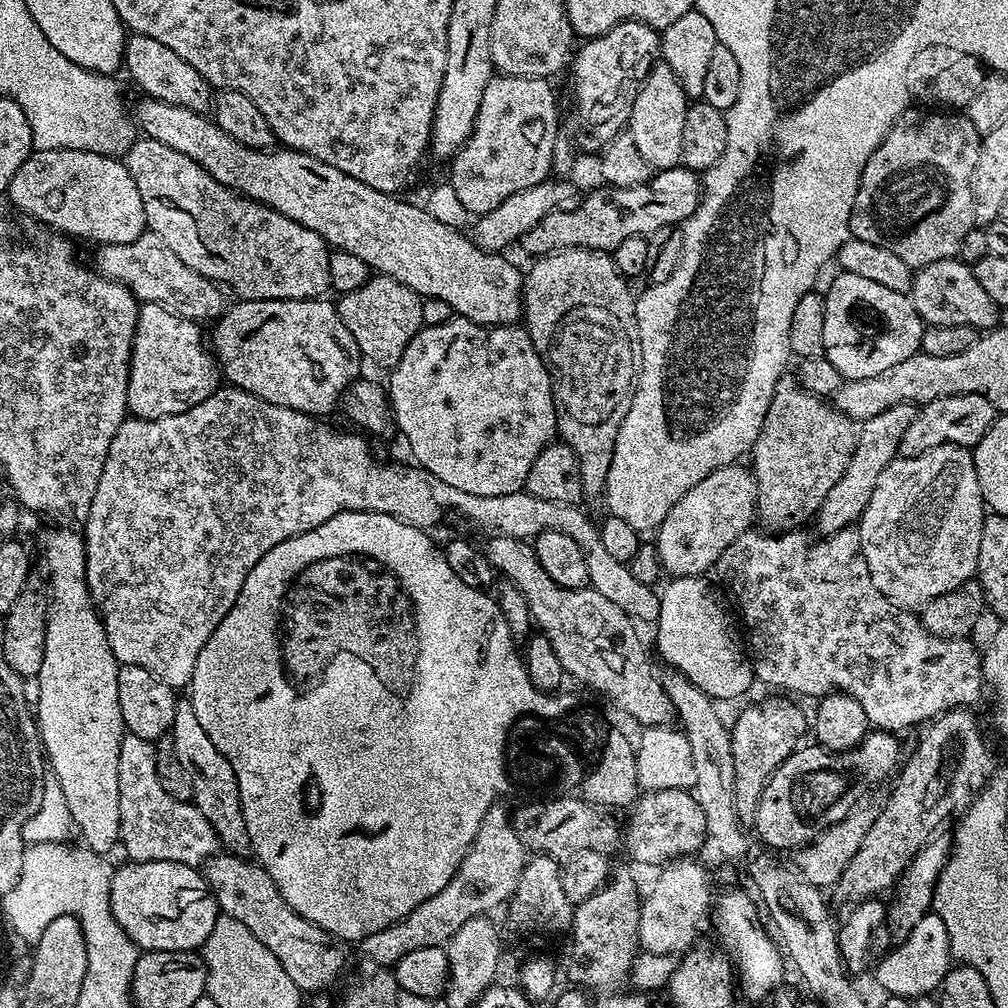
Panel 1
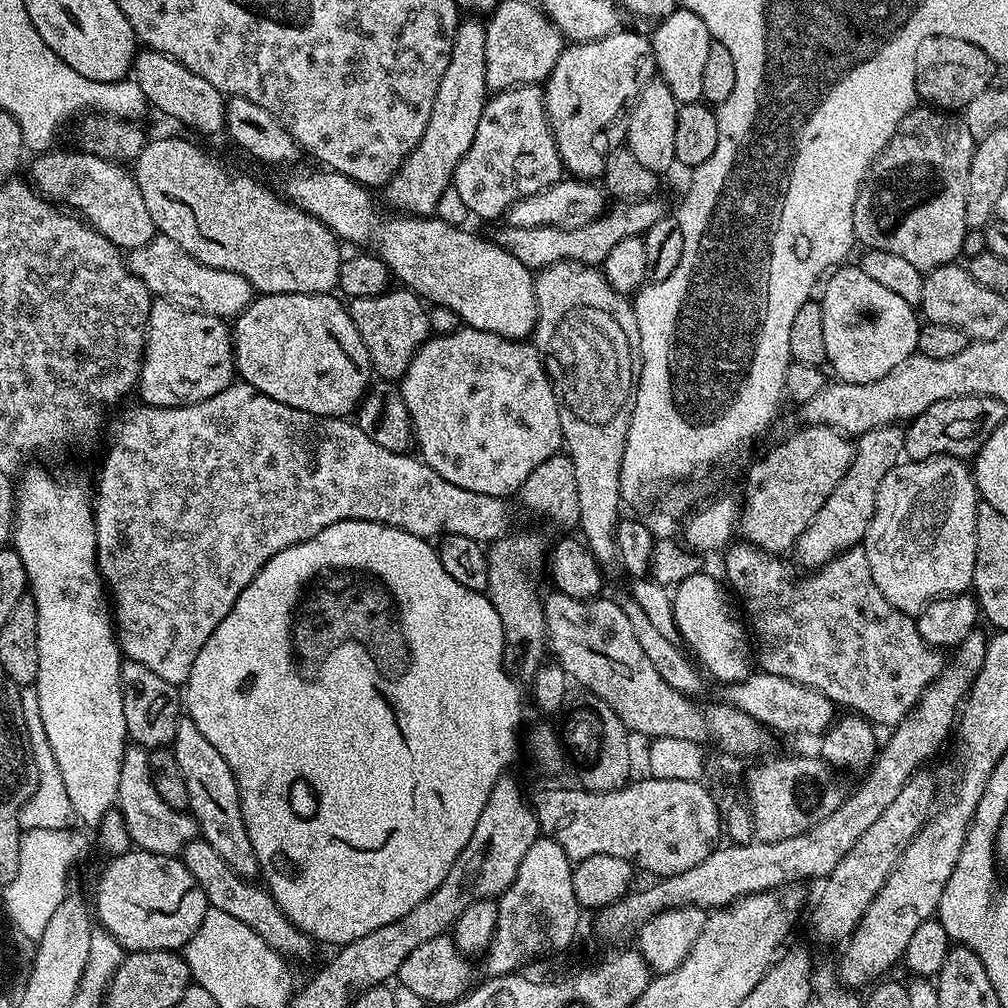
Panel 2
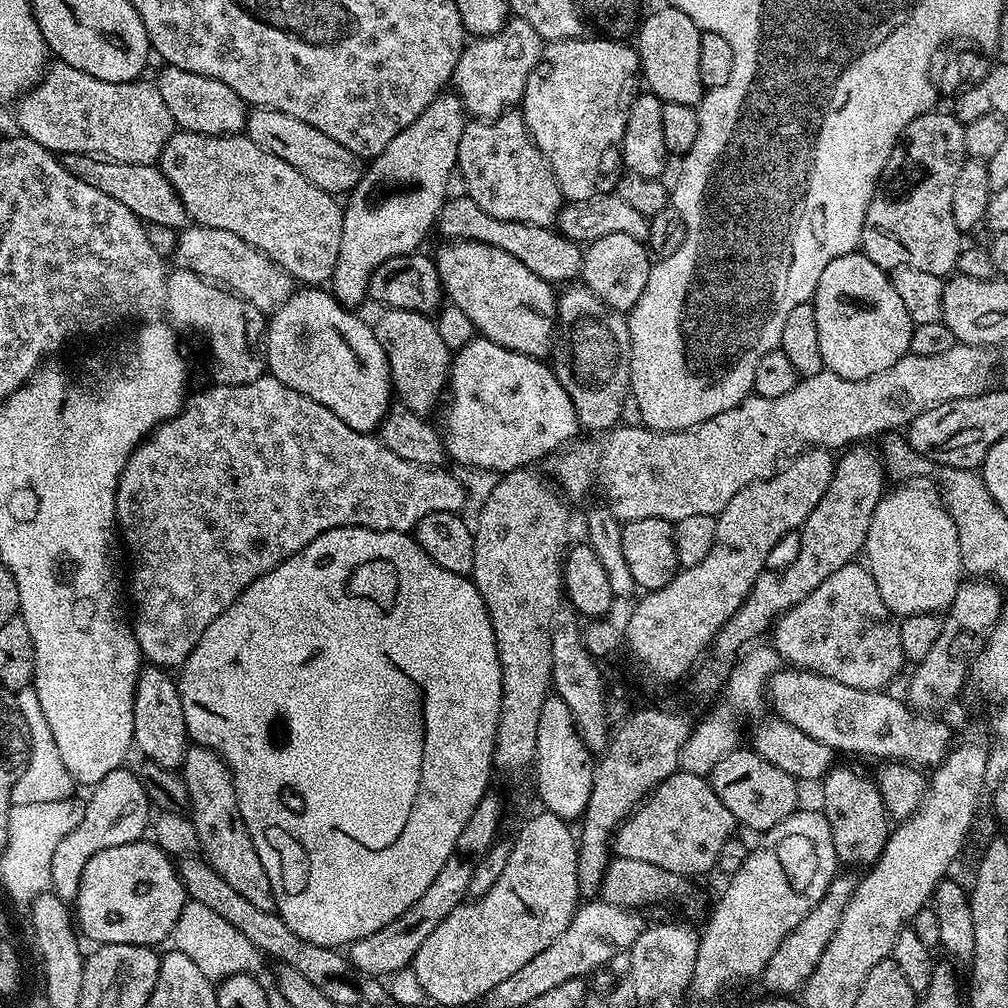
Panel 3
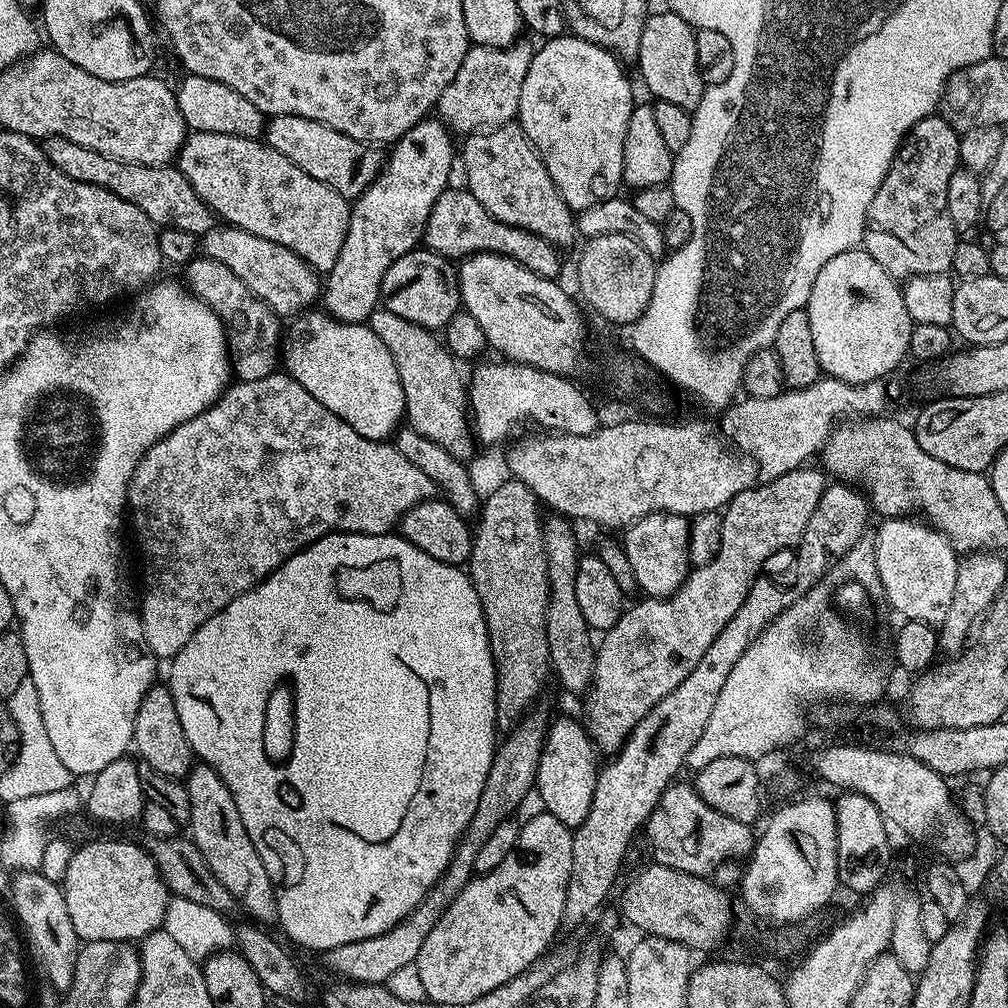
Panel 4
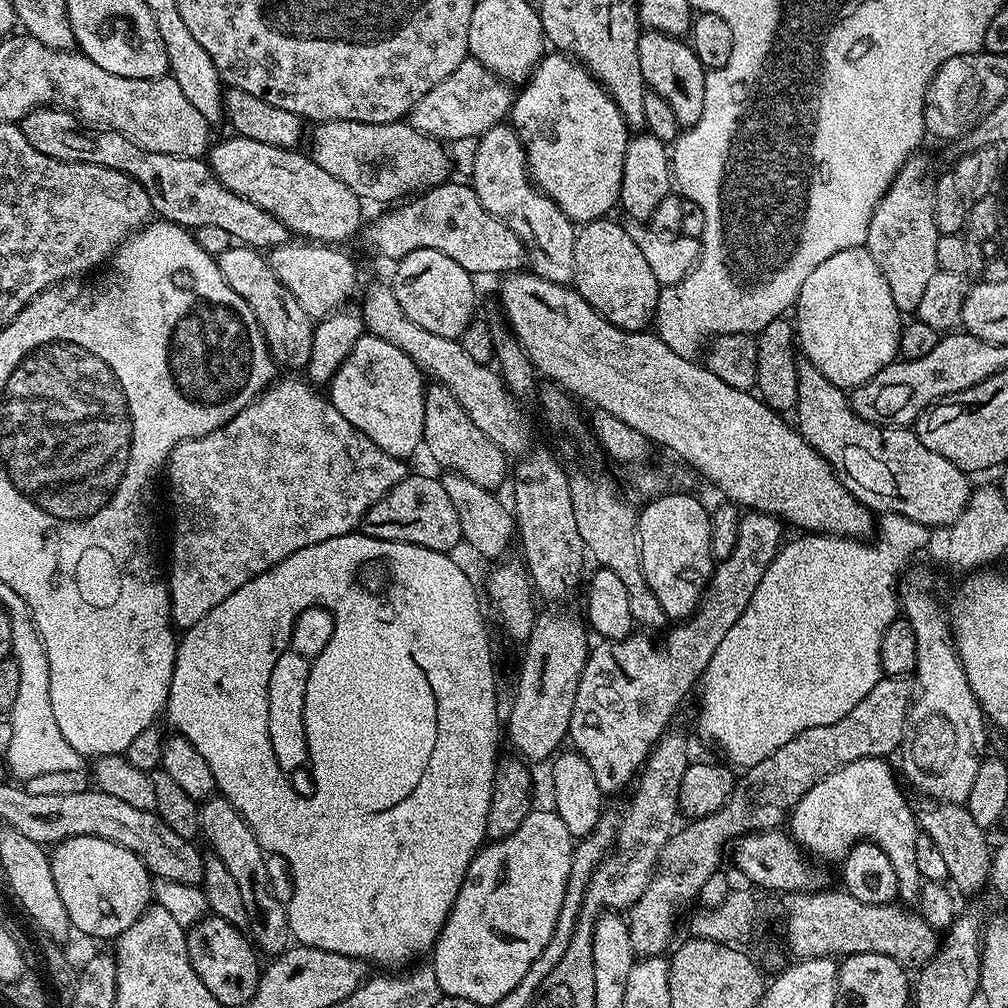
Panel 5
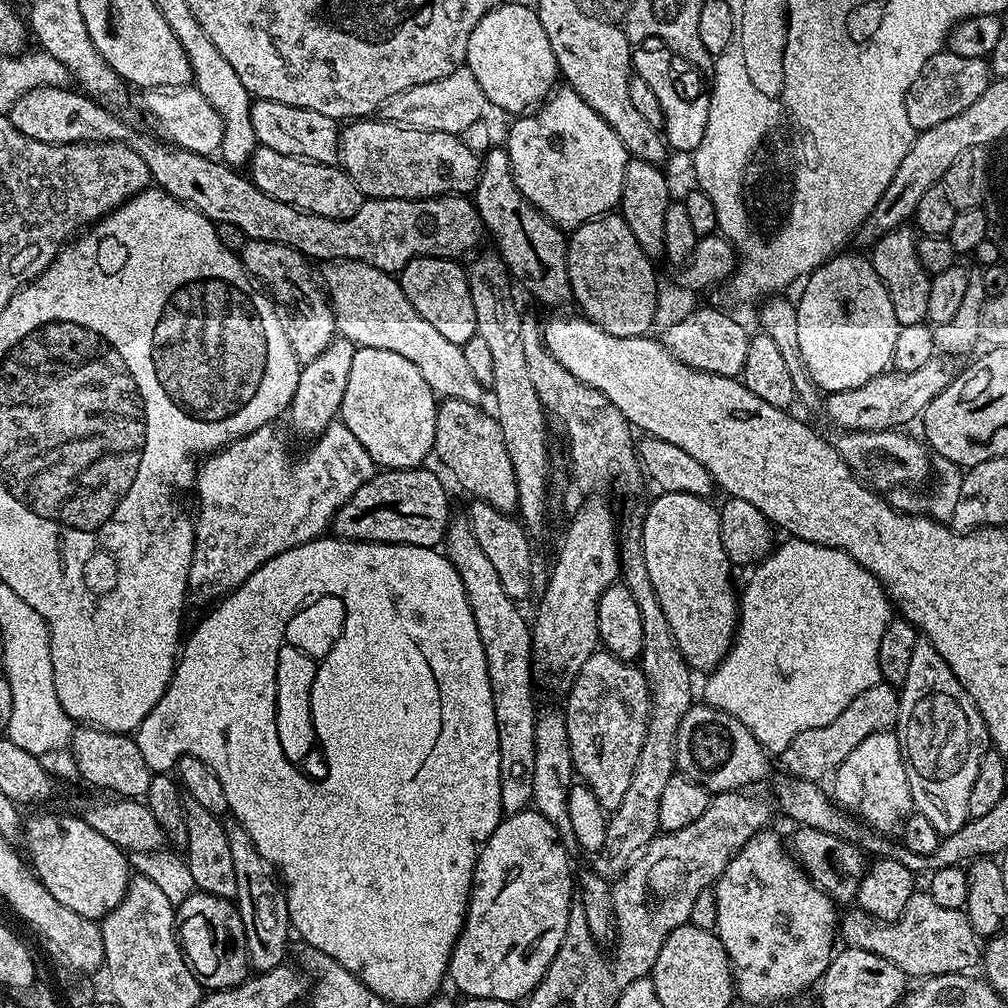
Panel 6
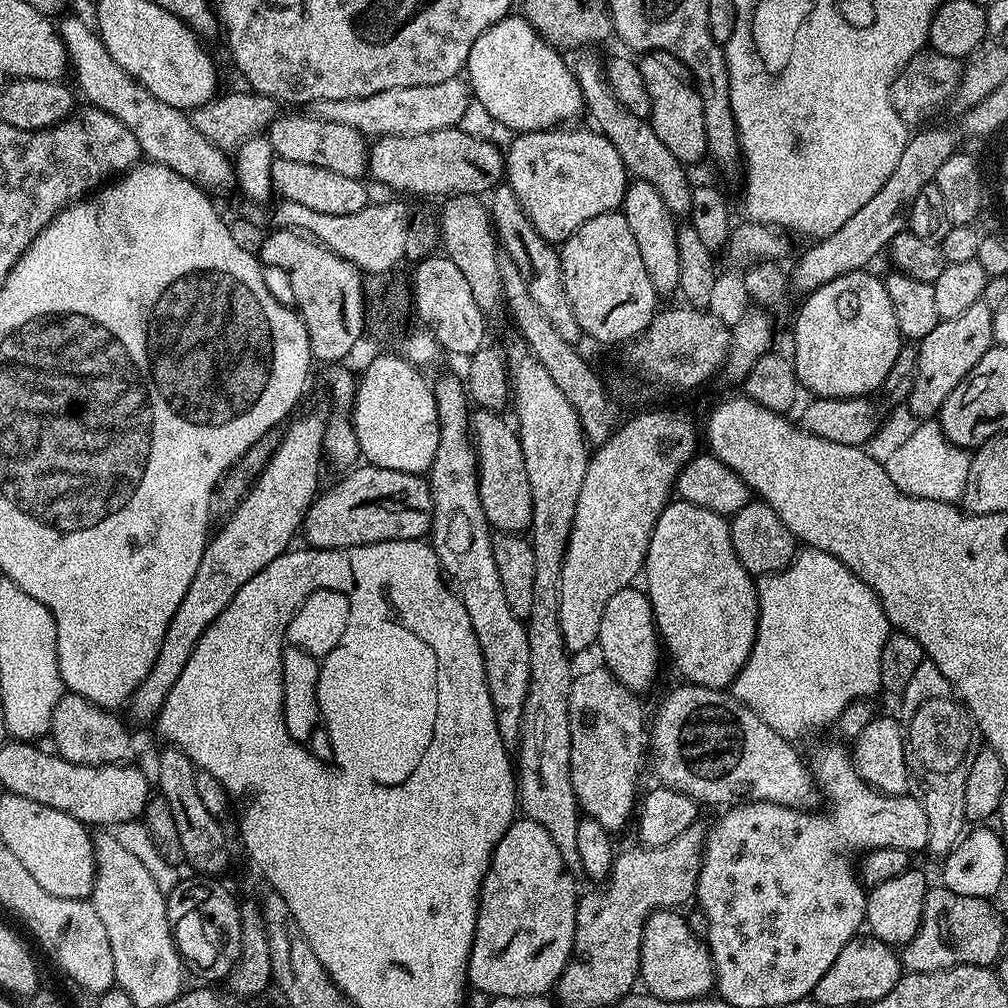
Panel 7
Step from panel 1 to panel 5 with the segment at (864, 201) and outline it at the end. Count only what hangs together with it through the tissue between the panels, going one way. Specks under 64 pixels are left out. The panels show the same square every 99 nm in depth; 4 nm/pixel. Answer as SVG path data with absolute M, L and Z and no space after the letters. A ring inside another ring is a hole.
M913 154L905 160L892 185L884 191L868 227L868 252L878 262L886 286L890 286L890 298L901 314L915 313L922 293L930 278L938 270L938 242L940 231L934 222L934 190L936 189L932 164L921 154Z

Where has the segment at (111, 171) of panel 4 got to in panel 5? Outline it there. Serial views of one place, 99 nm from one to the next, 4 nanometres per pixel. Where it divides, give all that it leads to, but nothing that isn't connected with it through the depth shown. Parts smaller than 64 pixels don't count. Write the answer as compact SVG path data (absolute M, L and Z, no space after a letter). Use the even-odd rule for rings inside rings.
M36 108L26 114L18 126L26 134L26 142L50 158L75 164L106 166L132 176L143 186L152 203L152 211L159 219L181 224L189 230L202 226L222 226L233 241L257 250L271 250L289 243L290 233L286 225L266 214L266 210L223 188L203 159L147 152L117 132L85 130L83 127L76 128L76 124L77 117L62 108Z

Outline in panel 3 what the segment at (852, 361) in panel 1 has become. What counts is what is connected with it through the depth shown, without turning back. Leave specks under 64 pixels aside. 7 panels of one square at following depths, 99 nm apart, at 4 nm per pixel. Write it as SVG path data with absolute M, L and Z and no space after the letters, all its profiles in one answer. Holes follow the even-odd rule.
M863 251L842 254L842 258L834 258L834 262L830 262L826 270L822 270L822 278L818 278L816 287L814 307L818 326L818 346L822 350L827 371L847 380L861 380L874 374L882 374L882 370L890 370L894 362L909 355L910 334L914 327L910 314L906 314L906 306L902 306L898 290L894 290L891 275L885 269L879 268Z

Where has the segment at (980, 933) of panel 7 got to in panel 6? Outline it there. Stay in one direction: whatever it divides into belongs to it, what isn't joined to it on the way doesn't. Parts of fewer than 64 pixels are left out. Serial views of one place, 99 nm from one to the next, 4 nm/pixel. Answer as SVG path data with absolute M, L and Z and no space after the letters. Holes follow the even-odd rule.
M927 891L913 892L910 902L906 902L906 910L902 910L897 920L876 920L858 907L853 907L851 911L839 917L839 939L844 940L847 947L870 950L878 954L878 958L894 962L905 977L927 978L951 972L967 973L975 964L977 967L981 963L982 940L968 920L967 911L938 906Z

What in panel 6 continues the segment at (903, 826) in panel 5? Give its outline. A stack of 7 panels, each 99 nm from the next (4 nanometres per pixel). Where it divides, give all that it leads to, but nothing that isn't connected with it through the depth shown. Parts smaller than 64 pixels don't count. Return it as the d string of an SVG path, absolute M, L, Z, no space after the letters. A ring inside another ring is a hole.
M895 731L870 734L870 738L866 738L859 746L854 746L854 750L850 750L850 754L846 754L846 758L838 765L831 780L830 795L833 801L857 821L863 822L867 827L881 834L892 834L890 832L895 828L897 831L904 821L913 815L914 805L910 794L910 782L906 778L906 766Z

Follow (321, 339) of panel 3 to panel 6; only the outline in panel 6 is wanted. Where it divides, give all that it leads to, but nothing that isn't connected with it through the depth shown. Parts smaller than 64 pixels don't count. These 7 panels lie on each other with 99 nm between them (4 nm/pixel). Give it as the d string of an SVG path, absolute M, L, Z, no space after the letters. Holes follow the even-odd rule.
M357 347L354 363L350 365L350 382L346 382L346 394L342 397L339 419L362 442L366 454L376 465L384 470L403 470L419 468L425 463L427 456L434 452L434 426L436 425L436 409L438 396L432 392L422 378L418 366L407 358L394 354L391 350Z

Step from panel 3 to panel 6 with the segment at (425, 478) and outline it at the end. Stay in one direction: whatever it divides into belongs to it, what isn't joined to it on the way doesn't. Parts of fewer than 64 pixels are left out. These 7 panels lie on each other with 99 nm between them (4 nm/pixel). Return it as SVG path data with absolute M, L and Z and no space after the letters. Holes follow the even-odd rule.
M333 422L322 435L315 437L311 441L312 444L308 448L305 456L300 456L295 460L292 452L288 449L289 433L282 429L276 428L275 423L262 426L253 432L247 432L244 436L240 436L237 440L227 444L226 447L219 449L207 457L205 464L199 465L196 474L196 483L194 485L194 497L196 496L196 512L194 511L194 527L196 537L194 538L194 554L190 562L190 574L188 575L188 590L193 597L195 596L216 596L223 597L225 594L233 591L244 584L246 578L250 578L265 564L274 560L278 554L290 552L294 546L302 546L303 544L313 543L325 535L324 531L332 528L332 519L338 514L341 506L352 497L354 490L358 490L358 486L362 486L370 477L376 475L378 465L370 458L370 454L366 454L366 450L362 446L362 442L358 442L358 438L354 438L354 434L350 434L348 427L343 422Z

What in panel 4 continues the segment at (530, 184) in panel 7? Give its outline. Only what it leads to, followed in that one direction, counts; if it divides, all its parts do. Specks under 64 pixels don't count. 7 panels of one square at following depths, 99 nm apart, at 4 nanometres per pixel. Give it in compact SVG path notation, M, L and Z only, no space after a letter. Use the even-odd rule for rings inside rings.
M571 34L563 35L553 35L544 42L549 44L533 51L525 81L522 82L522 98L516 115L520 129L546 166L558 194L569 208L579 210L613 199L624 184L624 143L634 99L632 84L620 69L623 68L621 61L596 44Z

